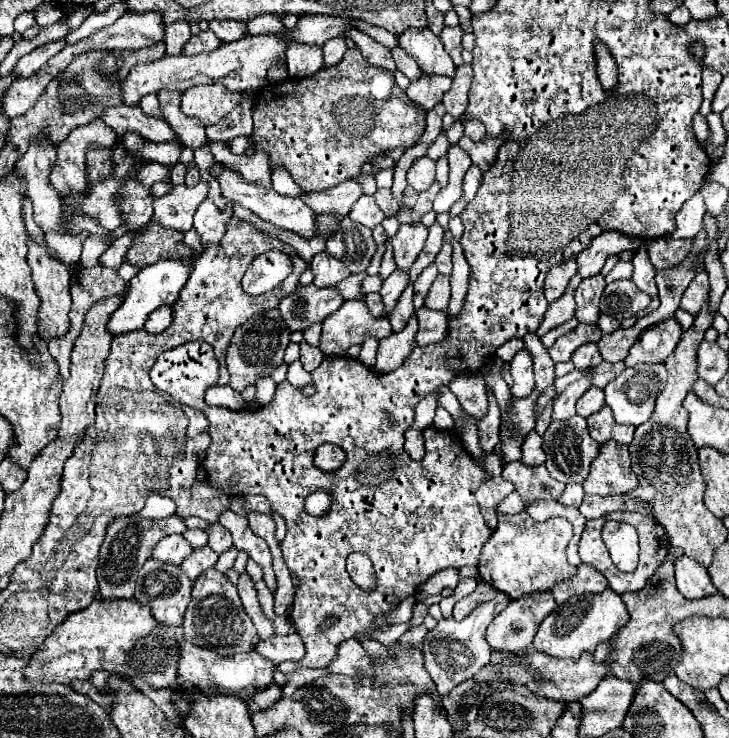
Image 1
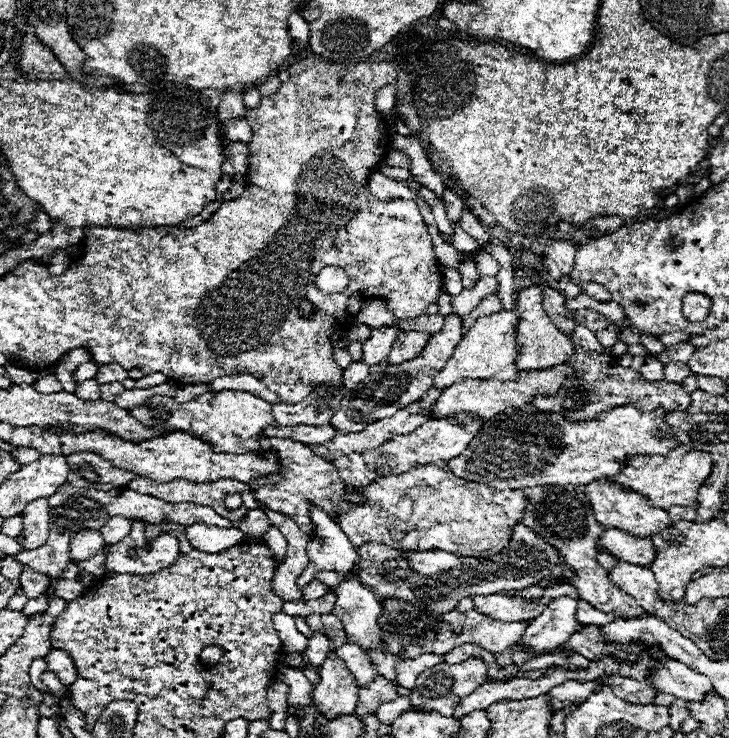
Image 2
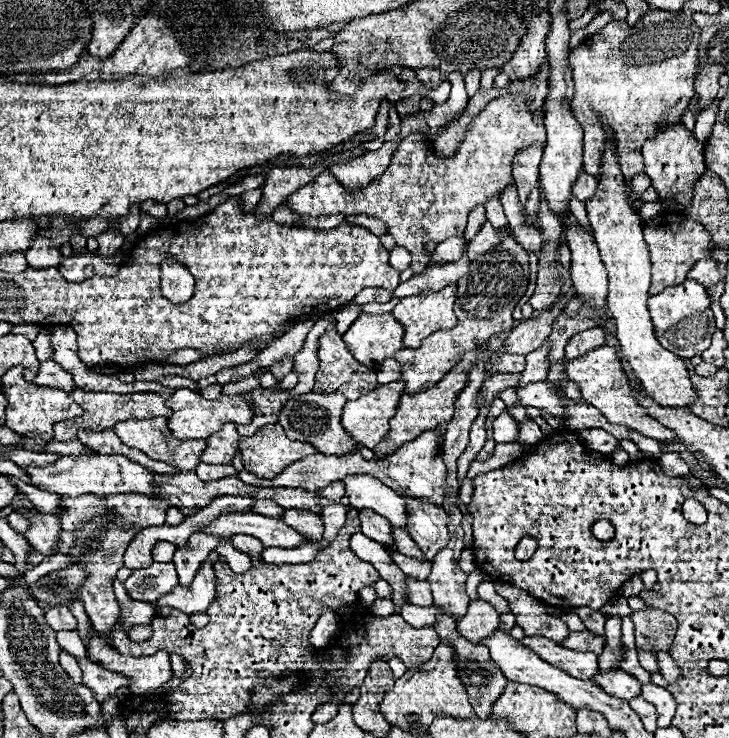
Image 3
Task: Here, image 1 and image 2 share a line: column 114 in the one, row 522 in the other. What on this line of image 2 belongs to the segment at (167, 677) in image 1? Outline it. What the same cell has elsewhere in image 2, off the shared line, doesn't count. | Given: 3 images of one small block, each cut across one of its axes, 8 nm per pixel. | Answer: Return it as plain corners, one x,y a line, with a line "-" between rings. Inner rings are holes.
602,476
600,480
584,486
584,490
586,490
586,496
588,496
594,512
596,512
596,520
600,520
600,524
604,524
604,528
618,528
628,534
646,538
652,534
664,534
672,526
672,520
666,510
650,506
642,494
638,494
630,488
622,488
620,484
616,484
610,478

